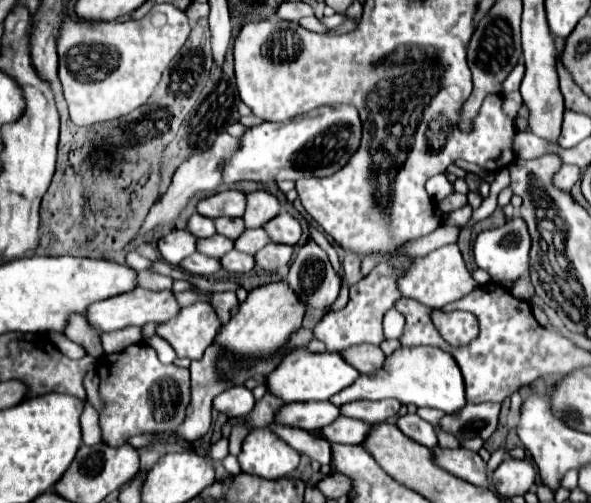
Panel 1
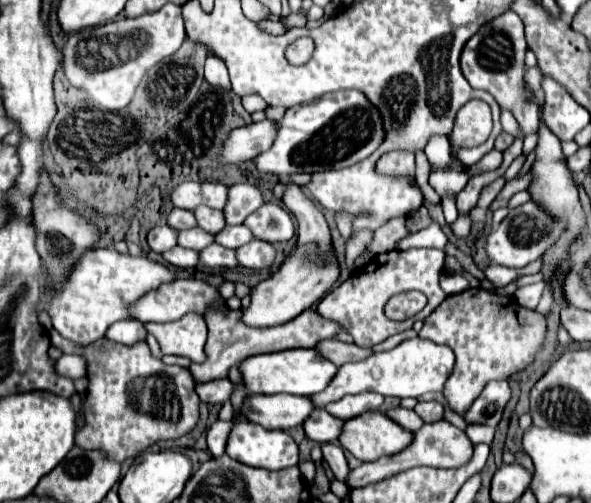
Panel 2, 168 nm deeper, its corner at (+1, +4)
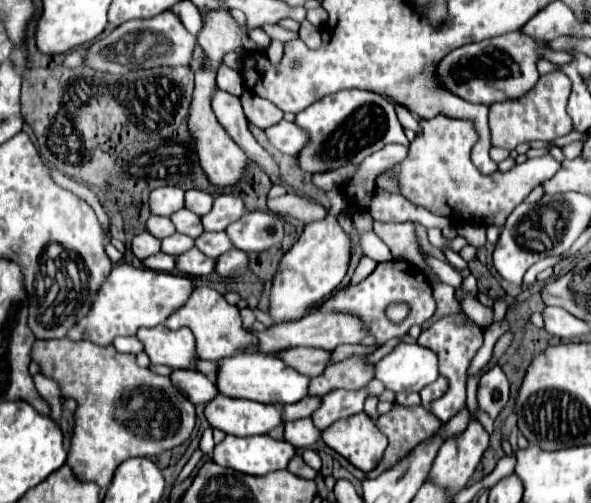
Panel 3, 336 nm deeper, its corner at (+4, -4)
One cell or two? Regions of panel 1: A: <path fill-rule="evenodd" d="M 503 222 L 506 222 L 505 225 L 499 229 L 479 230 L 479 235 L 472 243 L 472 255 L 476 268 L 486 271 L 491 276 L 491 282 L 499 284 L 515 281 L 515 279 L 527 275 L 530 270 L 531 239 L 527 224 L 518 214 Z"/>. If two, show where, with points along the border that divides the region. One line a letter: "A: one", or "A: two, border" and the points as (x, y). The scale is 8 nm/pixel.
A: one

